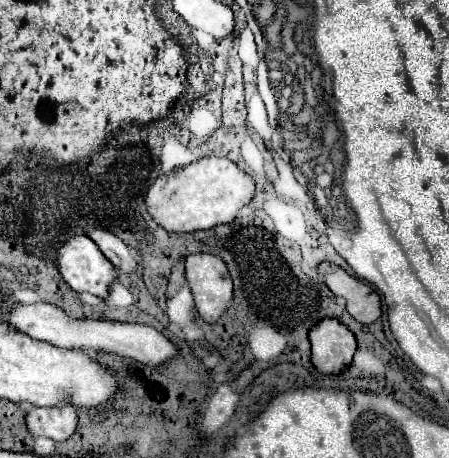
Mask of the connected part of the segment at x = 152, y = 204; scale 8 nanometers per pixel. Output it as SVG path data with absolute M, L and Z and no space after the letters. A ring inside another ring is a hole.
M202 158L160 176L146 192L150 218L166 232L196 232L234 220L236 212L254 196L252 178L228 158Z

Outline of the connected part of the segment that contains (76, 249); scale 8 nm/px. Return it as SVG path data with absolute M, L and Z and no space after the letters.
M88 236L68 238L56 254L56 268L72 290L90 292L100 298L108 294L108 286L114 280L114 266Z

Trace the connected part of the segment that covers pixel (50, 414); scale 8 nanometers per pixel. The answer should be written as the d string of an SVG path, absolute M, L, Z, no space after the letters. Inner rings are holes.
M64 404L58 408L30 408L26 414L28 430L36 436L46 436L52 440L66 440L76 430L76 412L72 406Z

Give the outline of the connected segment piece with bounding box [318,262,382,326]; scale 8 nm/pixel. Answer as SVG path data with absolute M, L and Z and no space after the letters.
M322 262L318 272L324 276L326 286L336 294L346 298L346 310L364 326L370 326L380 320L382 304L378 294L364 284L362 280L346 274L340 266Z

